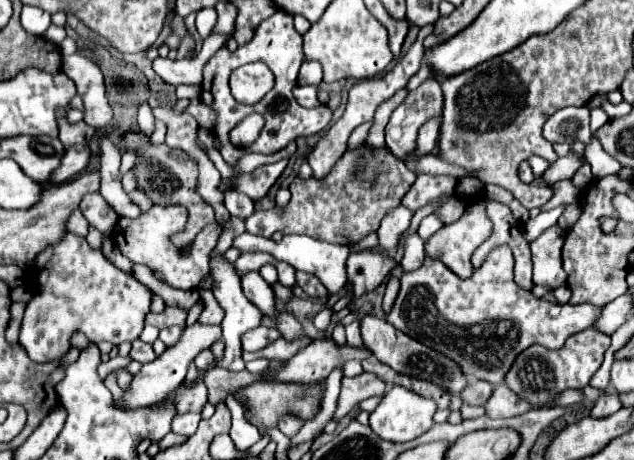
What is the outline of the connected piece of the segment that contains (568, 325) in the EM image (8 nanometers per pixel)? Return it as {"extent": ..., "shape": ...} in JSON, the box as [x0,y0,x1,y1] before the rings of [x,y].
{"extent":[386,244,604,384],"shape":[[[508,244],[496,246],[488,254],[482,268],[476,270],[466,280],[450,274],[450,270],[446,270],[446,266],[442,266],[442,262],[430,262],[426,258],[418,270],[404,272],[404,276],[400,278],[402,288],[400,288],[396,304],[394,304],[392,312],[386,316],[386,320],[400,332],[408,334],[410,338],[416,338],[424,346],[454,360],[466,378],[486,380],[490,384],[502,384],[510,366],[514,364],[516,356],[520,352],[524,352],[528,346],[542,344],[544,348],[558,350],[564,346],[564,342],[568,340],[570,334],[582,332],[582,330],[594,326],[594,322],[598,320],[598,316],[602,314],[602,308],[604,308],[604,306],[596,306],[590,302],[562,306],[558,302],[534,298],[532,292],[522,290],[512,280],[512,268],[514,268],[514,256],[512,256],[512,250]]]}

